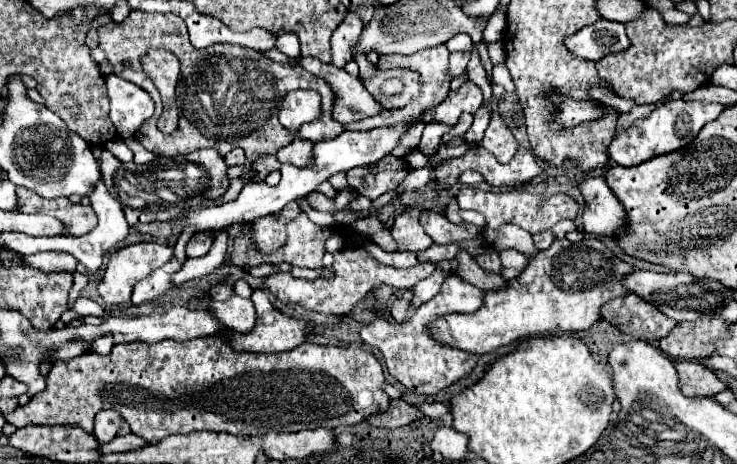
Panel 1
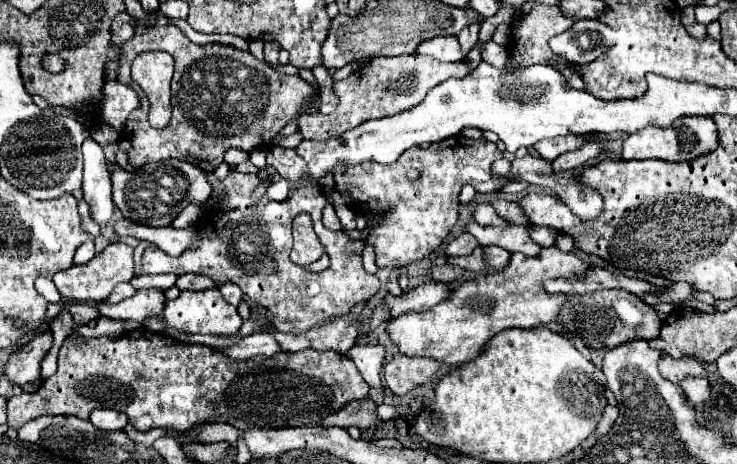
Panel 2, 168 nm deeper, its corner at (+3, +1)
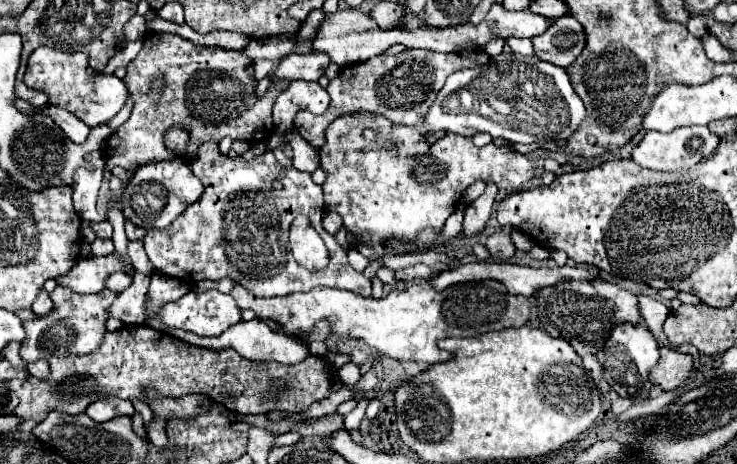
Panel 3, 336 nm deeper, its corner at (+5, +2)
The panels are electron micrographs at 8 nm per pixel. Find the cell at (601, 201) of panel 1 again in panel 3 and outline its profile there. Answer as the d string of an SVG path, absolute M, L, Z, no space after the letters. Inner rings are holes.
M352 113L338 117L332 121L326 129L326 143L320 149L320 167L326 173L326 181L322 185L324 189L324 205L326 209L338 213L344 221L344 227L350 231L350 247L360 251L364 257L380 257L380 255L396 255L394 247L402 249L402 253L408 253L416 249L418 243L418 231L426 227L442 229L448 215L454 213L456 203L460 201L460 195L466 191L468 185L474 181L494 181L498 189L502 191L516 191L522 184L528 183L534 175L532 165L526 155L514 153L508 147L498 147L494 143L488 143L484 147L476 147L472 143L472 137L460 137L456 133L448 133L442 139L428 143L426 137L422 137L418 131L396 125L384 117L378 117L374 113ZM364 129L376 129L378 133L384 133L384 137L392 139L396 145L396 157L394 153L388 153L384 145L378 141L362 141L360 133Z

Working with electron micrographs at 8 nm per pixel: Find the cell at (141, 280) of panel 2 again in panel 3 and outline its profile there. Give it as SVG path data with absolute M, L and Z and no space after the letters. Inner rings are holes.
M112 273L112 277L108 277L108 281L106 281L106 287L110 291L120 293L120 291L124 291L128 287L128 283L130 283L130 277L126 273Z

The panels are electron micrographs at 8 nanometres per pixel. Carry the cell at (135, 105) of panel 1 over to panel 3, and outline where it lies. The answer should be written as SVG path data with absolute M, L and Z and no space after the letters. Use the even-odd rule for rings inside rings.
M38 47L28 59L28 71L24 83L36 91L48 95L48 103L74 113L80 121L90 127L108 123L126 103L128 89L116 75L94 73L90 75L85 68L89 66L88 55L82 51L56 51L52 47Z

